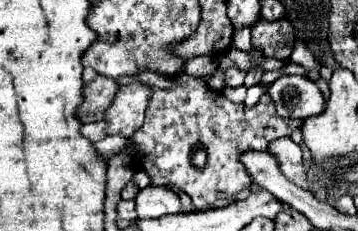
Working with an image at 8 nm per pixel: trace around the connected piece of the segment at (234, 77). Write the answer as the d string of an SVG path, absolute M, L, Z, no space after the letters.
M229 67L229 69L225 71L225 75L227 75L227 79L225 79L227 87L237 87L237 85L243 85L245 71L241 71L239 67Z

